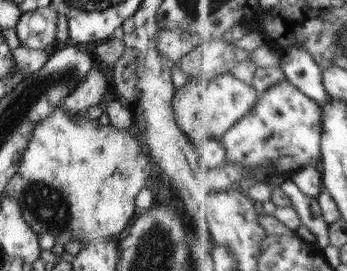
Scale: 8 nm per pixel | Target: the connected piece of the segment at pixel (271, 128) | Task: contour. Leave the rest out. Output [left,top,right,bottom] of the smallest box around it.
[223,80,324,175]

